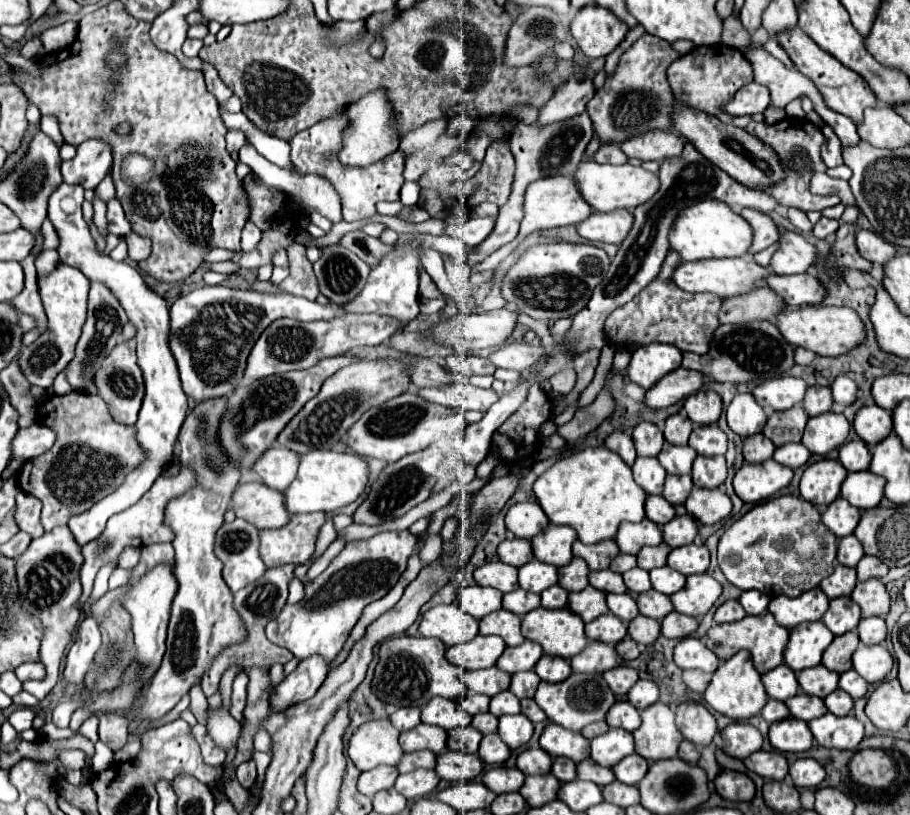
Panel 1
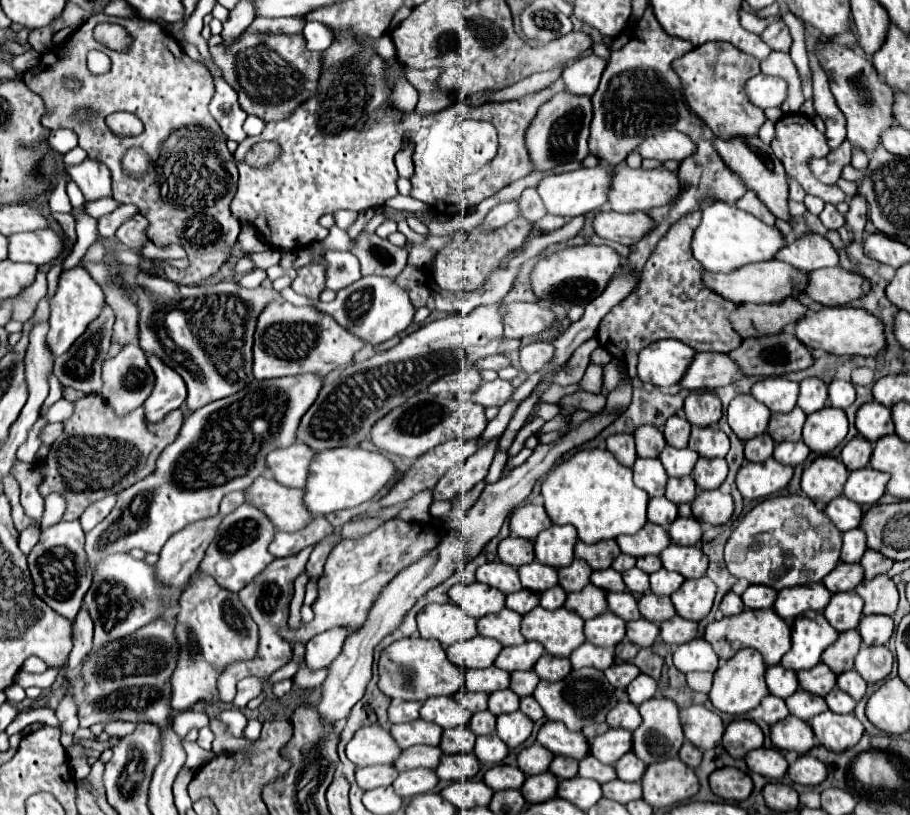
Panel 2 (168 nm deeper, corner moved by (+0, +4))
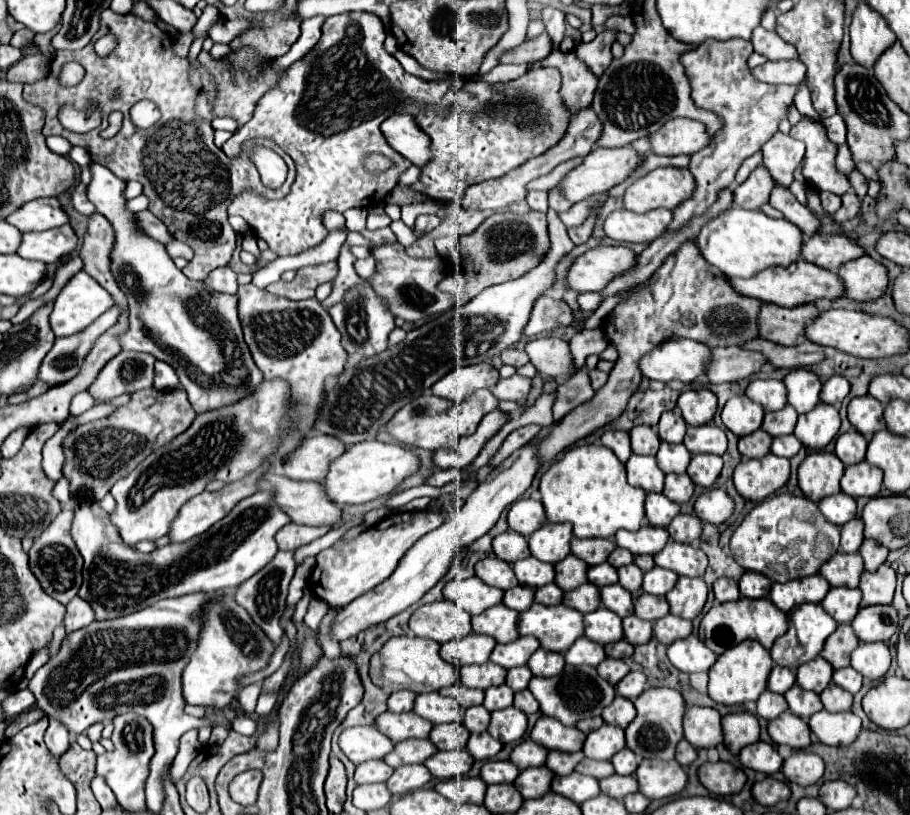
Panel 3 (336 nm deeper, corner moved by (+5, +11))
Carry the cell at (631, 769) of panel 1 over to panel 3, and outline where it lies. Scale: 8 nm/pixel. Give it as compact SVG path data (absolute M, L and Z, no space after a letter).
M622 748L618 754L612 756L610 762L614 764L616 774L634 774L640 760L636 758L636 754L630 748Z

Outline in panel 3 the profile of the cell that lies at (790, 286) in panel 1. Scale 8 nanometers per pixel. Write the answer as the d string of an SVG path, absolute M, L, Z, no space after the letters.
M862 256L858 260L846 262L838 276L844 282L846 298L870 302L880 298L888 288L888 270L880 262L872 260L870 256Z

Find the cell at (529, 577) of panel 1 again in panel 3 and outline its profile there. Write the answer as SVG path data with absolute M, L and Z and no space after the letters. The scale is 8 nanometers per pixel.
M534 556L514 562L512 568L514 568L514 574L522 586L540 588L540 586L554 582L554 566L540 562Z

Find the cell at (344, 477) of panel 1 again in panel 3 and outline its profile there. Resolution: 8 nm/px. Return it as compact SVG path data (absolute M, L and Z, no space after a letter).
M378 440L358 442L350 446L344 456L340 456L336 462L332 462L328 476L324 478L324 486L328 490L328 496L338 506L346 504L366 504L382 496L390 496L406 478L416 474L420 470L420 458L412 450L400 446L400 444L386 444Z

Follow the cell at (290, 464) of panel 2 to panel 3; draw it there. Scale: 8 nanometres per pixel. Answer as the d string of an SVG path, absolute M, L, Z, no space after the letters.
M316 434L306 438L294 454L284 462L284 472L292 480L314 480L322 482L328 474L330 464L346 452L344 442L328 434Z

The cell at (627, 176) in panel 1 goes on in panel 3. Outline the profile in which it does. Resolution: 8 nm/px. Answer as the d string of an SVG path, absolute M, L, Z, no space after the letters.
M658 168L626 188L624 208L644 214L656 208L674 210L692 198L696 180L686 168Z

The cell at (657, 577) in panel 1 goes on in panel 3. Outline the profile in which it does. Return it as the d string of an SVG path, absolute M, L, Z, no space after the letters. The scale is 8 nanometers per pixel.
M654 566L650 572L644 574L642 590L652 596L664 596L676 586L676 580L678 580L678 574L674 574L672 570L664 570L664 568Z

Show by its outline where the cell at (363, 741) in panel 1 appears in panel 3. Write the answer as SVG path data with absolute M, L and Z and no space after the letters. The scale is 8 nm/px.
M354 726L340 734L338 746L348 760L358 766L366 760L384 758L394 748L394 742L380 734L374 726Z

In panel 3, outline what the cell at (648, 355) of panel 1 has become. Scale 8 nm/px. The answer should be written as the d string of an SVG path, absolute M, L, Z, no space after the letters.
M672 338L660 344L654 352L646 354L640 360L640 370L650 380L672 382L680 380L684 384L694 382L698 376L706 374L712 352L708 346L694 342Z

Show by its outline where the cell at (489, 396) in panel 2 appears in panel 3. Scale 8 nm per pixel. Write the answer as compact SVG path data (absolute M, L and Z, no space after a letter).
M514 374L512 378L502 378L498 380L498 384L492 388L492 394L496 394L498 400L514 400L514 402L522 402L528 398L528 392L532 388L532 378Z

